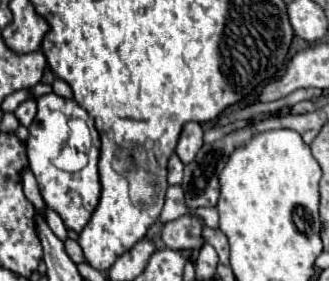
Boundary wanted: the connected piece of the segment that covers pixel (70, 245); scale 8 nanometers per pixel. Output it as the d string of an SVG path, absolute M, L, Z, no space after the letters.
M68 239L66 243L64 243L64 247L66 247L66 253L68 253L68 257L78 265L78 263L84 263L86 259L84 259L84 255L82 255L82 249L80 249L80 245L76 243L76 241L72 241L72 239Z

